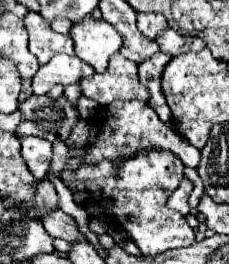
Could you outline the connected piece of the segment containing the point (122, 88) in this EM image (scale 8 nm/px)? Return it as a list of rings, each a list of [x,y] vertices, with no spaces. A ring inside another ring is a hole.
[[[116,52],[104,74],[80,80],[82,94],[108,106],[114,100],[148,100],[148,90],[138,82],[138,64]]]

